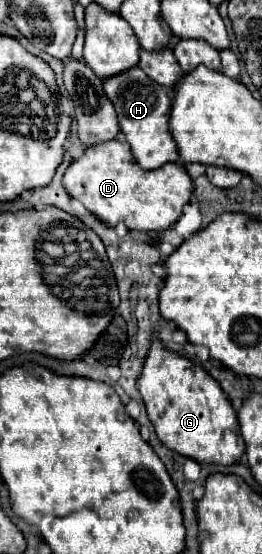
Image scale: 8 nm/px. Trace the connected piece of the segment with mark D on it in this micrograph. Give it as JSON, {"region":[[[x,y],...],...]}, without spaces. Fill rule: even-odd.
{"region":[[[118,139],[88,147],[80,159],[72,161],[64,173],[64,187],[70,197],[80,199],[98,219],[112,227],[124,223],[130,231],[162,231],[172,227],[192,197],[192,179],[182,163],[166,163],[152,171],[140,169],[130,155],[130,145]]]}

